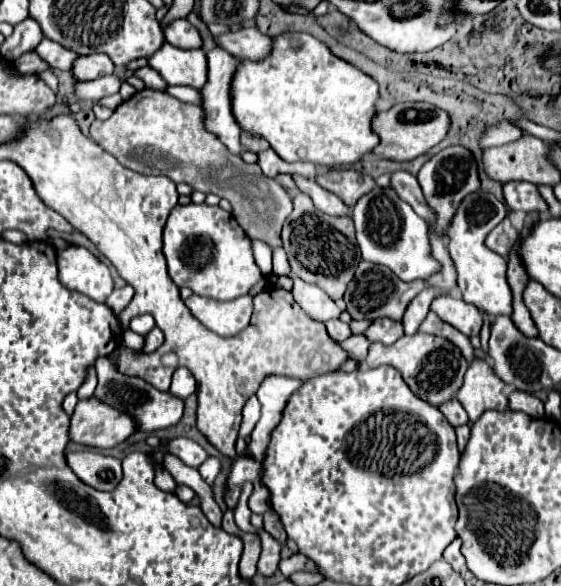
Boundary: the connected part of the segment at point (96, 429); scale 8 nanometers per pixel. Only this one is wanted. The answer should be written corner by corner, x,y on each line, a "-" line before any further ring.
96,397
78,401
70,419
70,441
98,449
116,447
136,431
134,419
124,415
118,421
118,417
122,415
116,415
116,409
110,409

